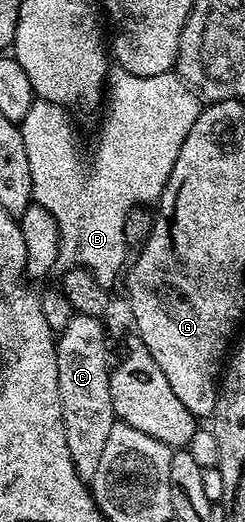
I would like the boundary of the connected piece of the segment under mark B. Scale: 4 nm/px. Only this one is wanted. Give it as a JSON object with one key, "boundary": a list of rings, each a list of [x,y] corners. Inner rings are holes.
{"boundary":[[[118,66],[111,69],[106,96],[107,104],[109,98],[112,101],[89,168],[80,157],[80,144],[67,107],[37,98],[18,127],[26,146],[26,158],[30,158],[32,199],[50,210],[54,222],[58,222],[59,263],[85,268],[100,284],[112,286],[120,267],[121,272],[125,267],[126,214],[145,202],[159,201],[170,170],[178,162],[178,150],[182,150],[190,126],[198,122],[202,100],[175,71],[139,76]]]}

